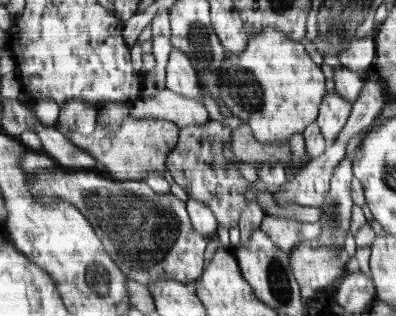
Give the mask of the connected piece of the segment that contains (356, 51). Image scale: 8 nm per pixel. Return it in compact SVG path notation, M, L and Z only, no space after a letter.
M374 35L353 38L352 44L346 50L340 50L342 54L338 57L343 67L364 75L372 70L376 60L376 45Z

